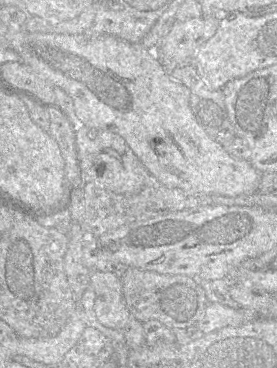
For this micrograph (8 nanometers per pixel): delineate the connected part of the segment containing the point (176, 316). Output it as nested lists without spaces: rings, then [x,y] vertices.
[[[128,267],[121,277],[125,304],[137,320],[156,320],[166,327],[177,330],[197,325],[209,302],[204,290],[186,275],[167,275],[149,270]]]

